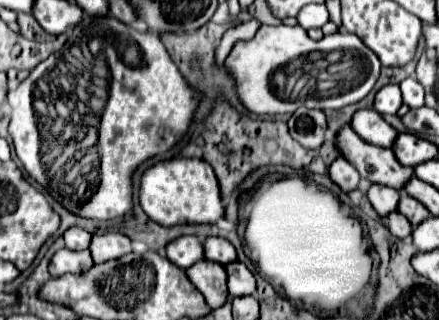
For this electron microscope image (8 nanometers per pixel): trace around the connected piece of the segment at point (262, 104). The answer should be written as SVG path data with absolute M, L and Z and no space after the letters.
M260 25L258 33L248 41L238 41L224 61L224 69L236 83L236 95L240 103L256 115L292 115L298 107L308 109L342 109L346 105L362 101L378 81L380 75L378 57L352 33L326 35L322 41L308 37L306 29L300 25Z

